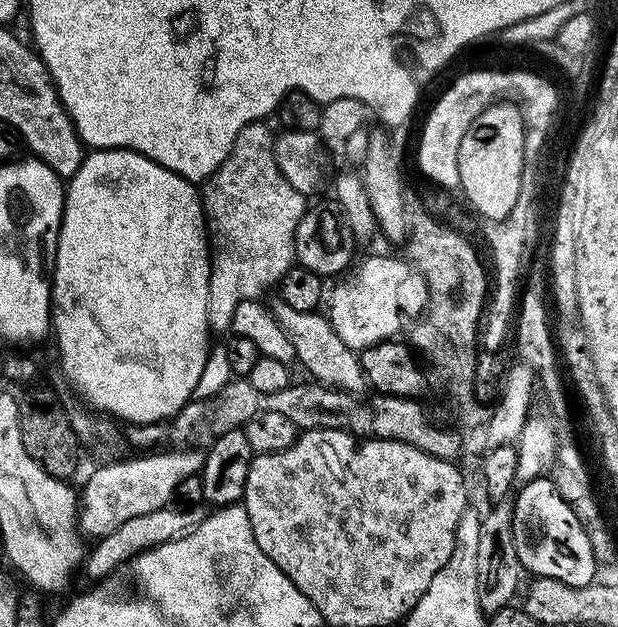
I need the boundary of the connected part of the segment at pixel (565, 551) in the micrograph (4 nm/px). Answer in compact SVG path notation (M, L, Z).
M549 476L538 477L535 481L525 482L517 493L512 501L514 542L523 570L534 577L560 579L560 583L568 583L568 587L595 584L597 577L594 576L600 572L600 566L593 557L588 535L553 480Z

